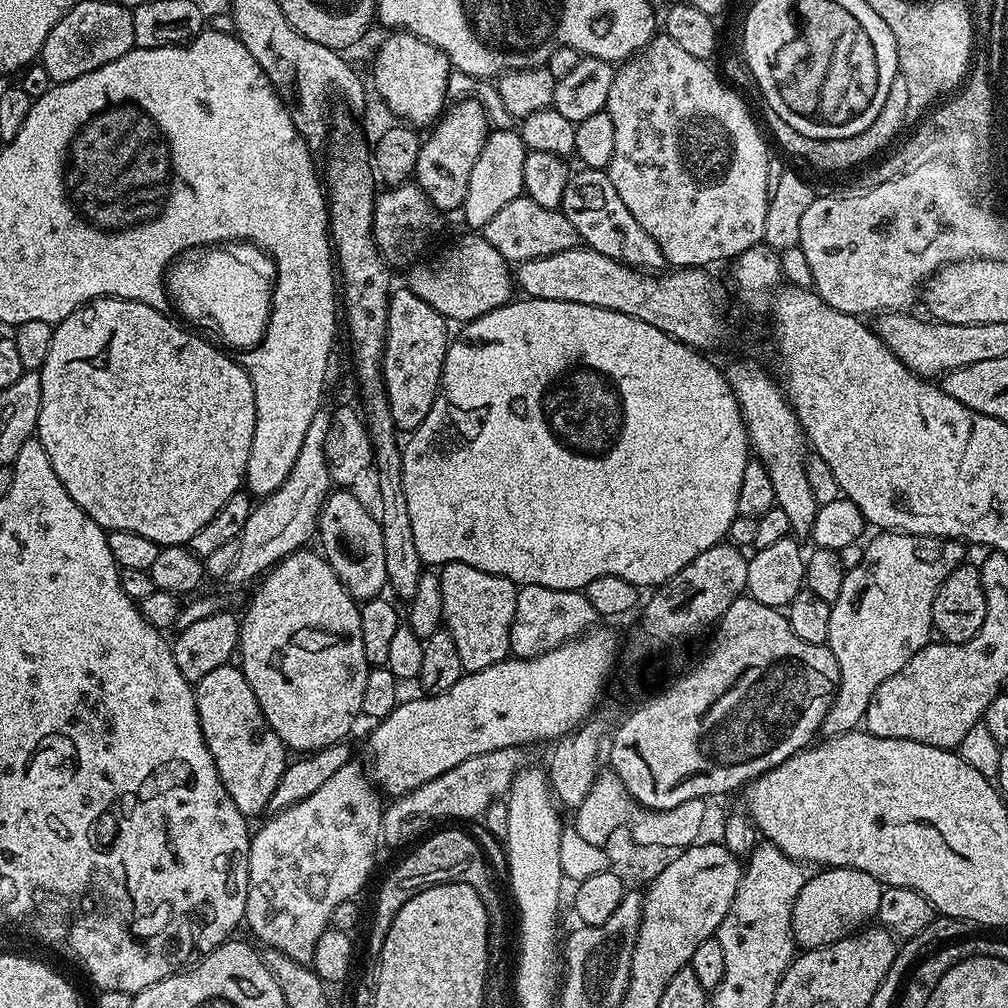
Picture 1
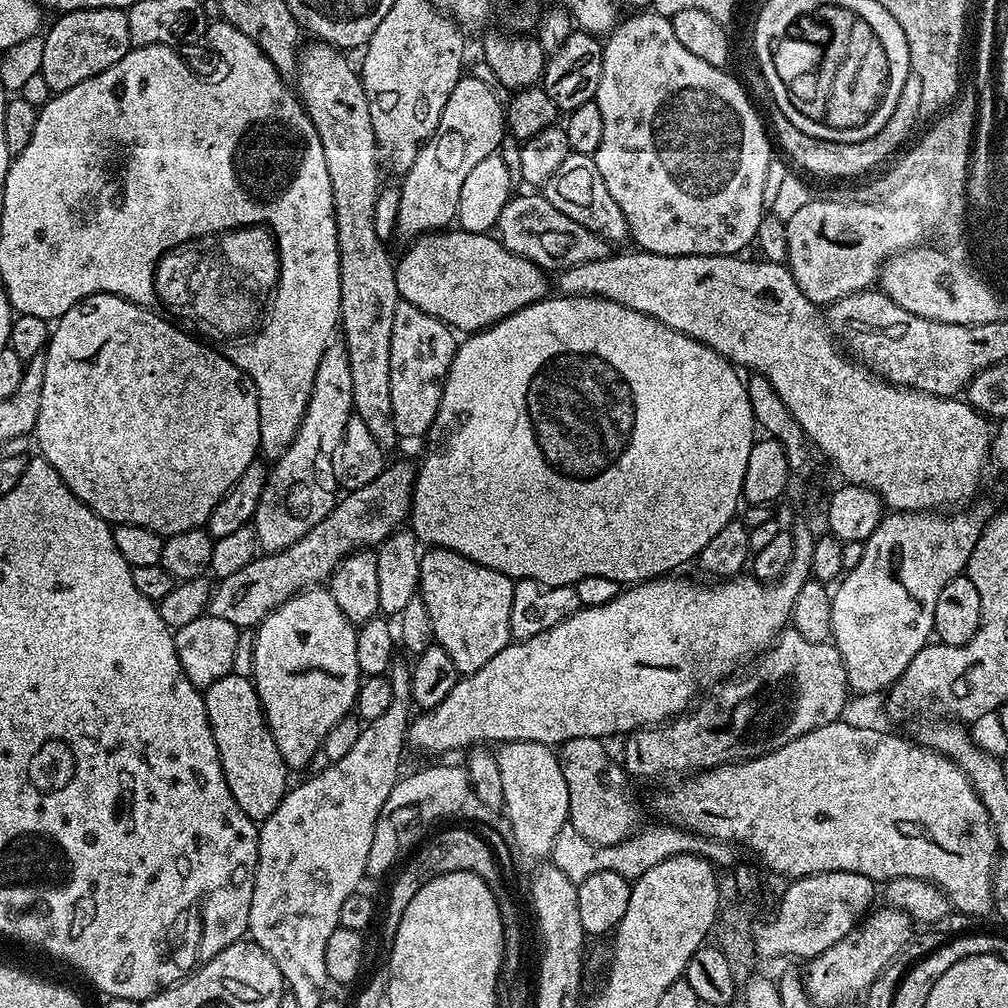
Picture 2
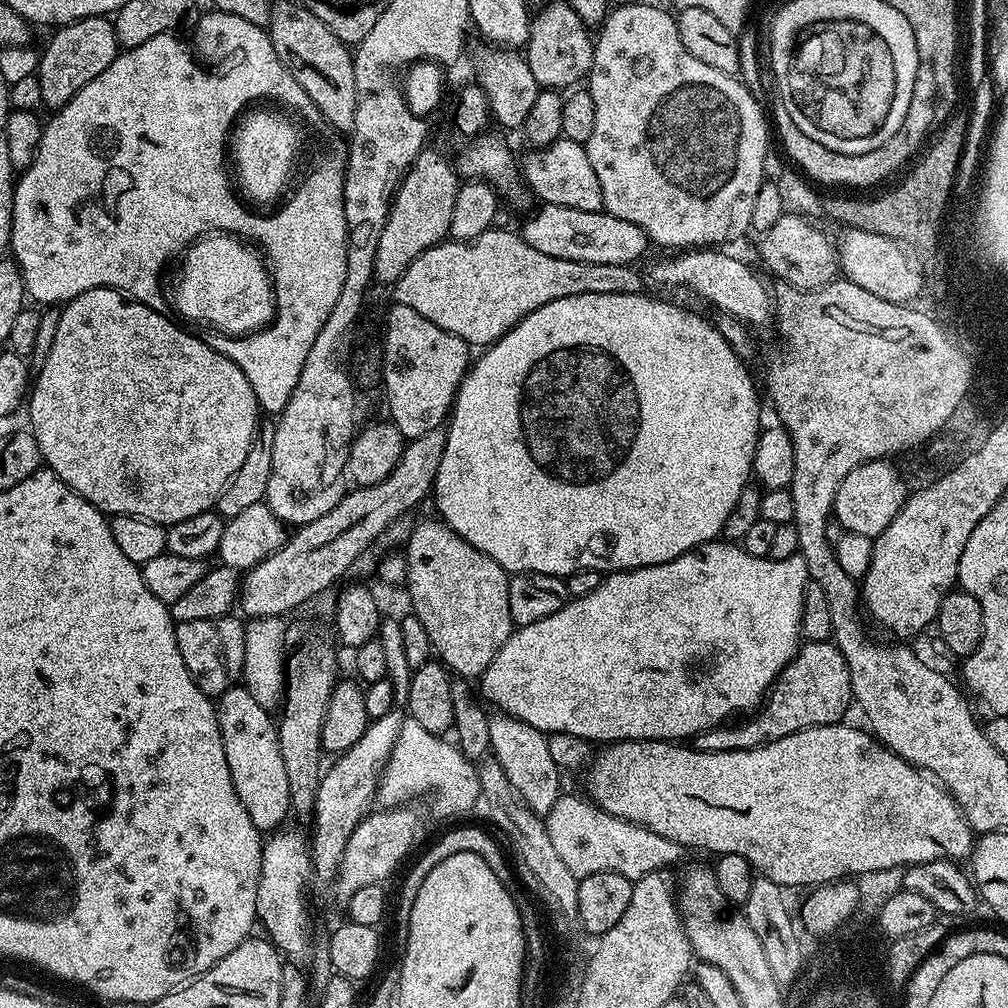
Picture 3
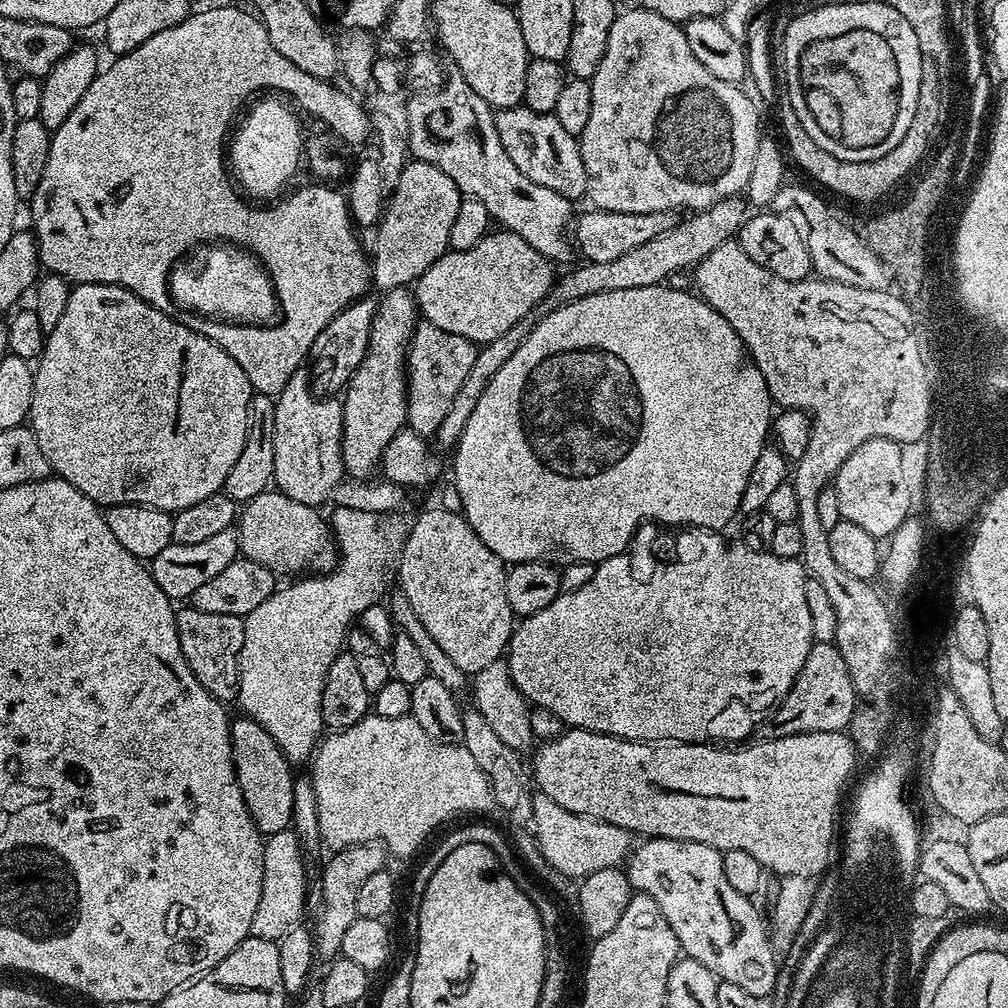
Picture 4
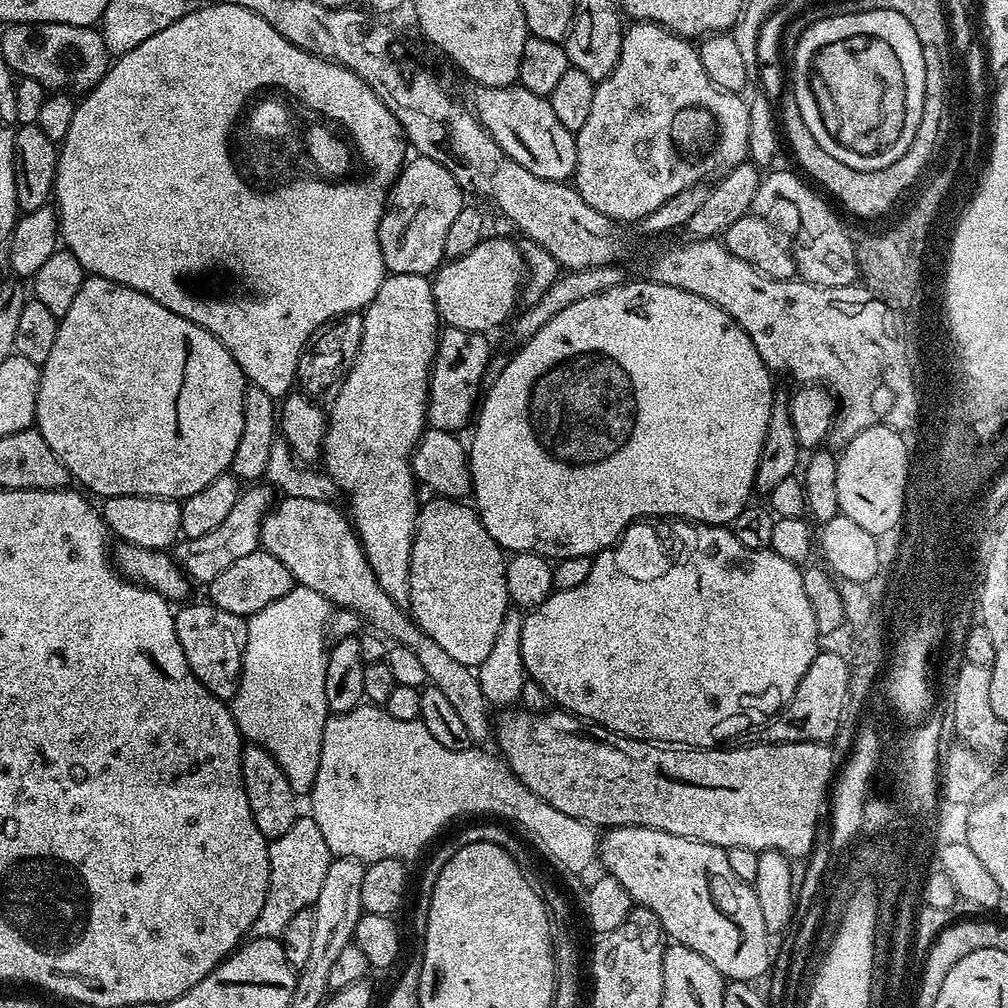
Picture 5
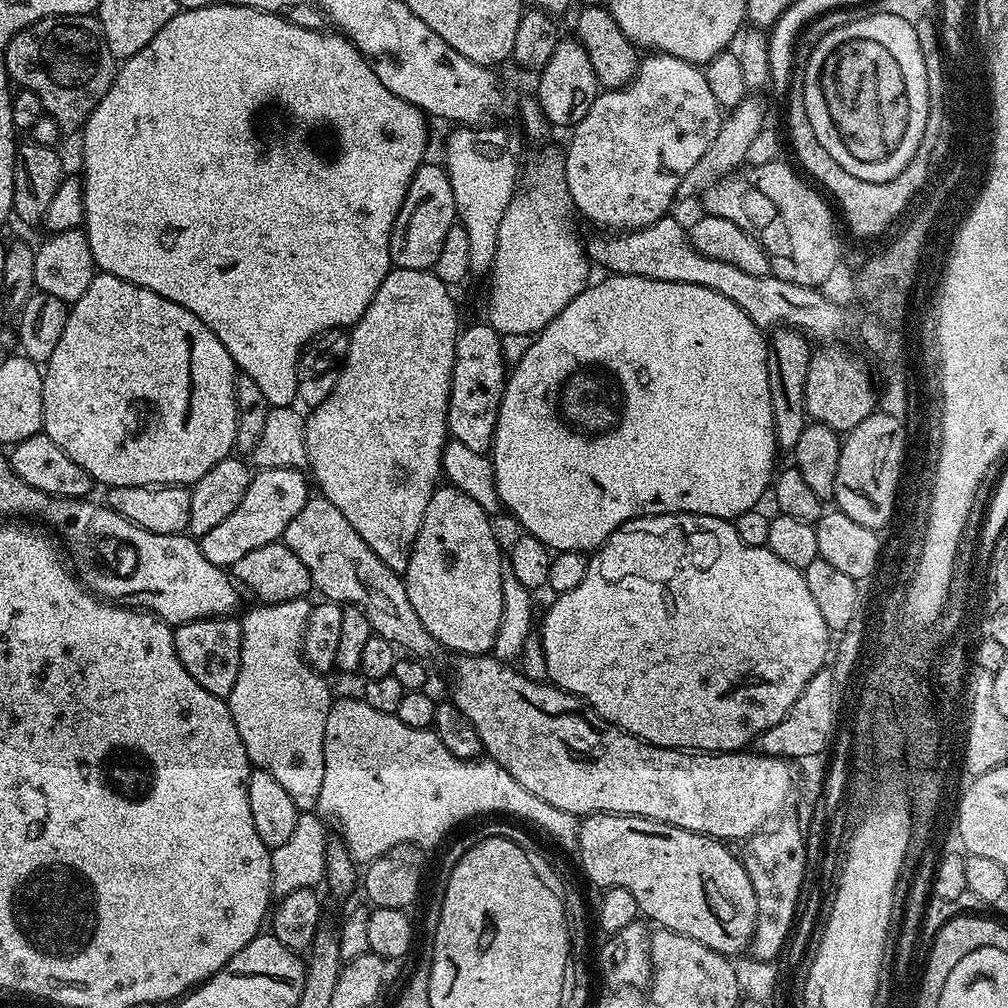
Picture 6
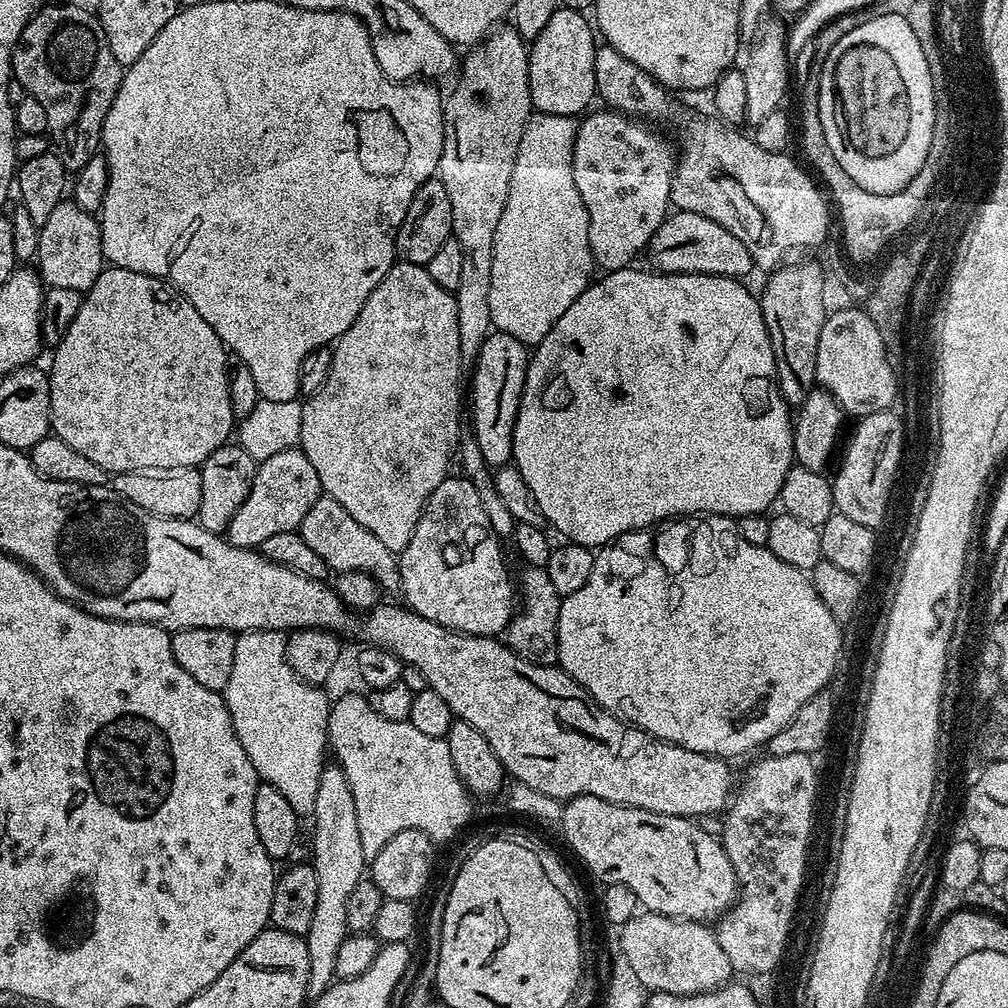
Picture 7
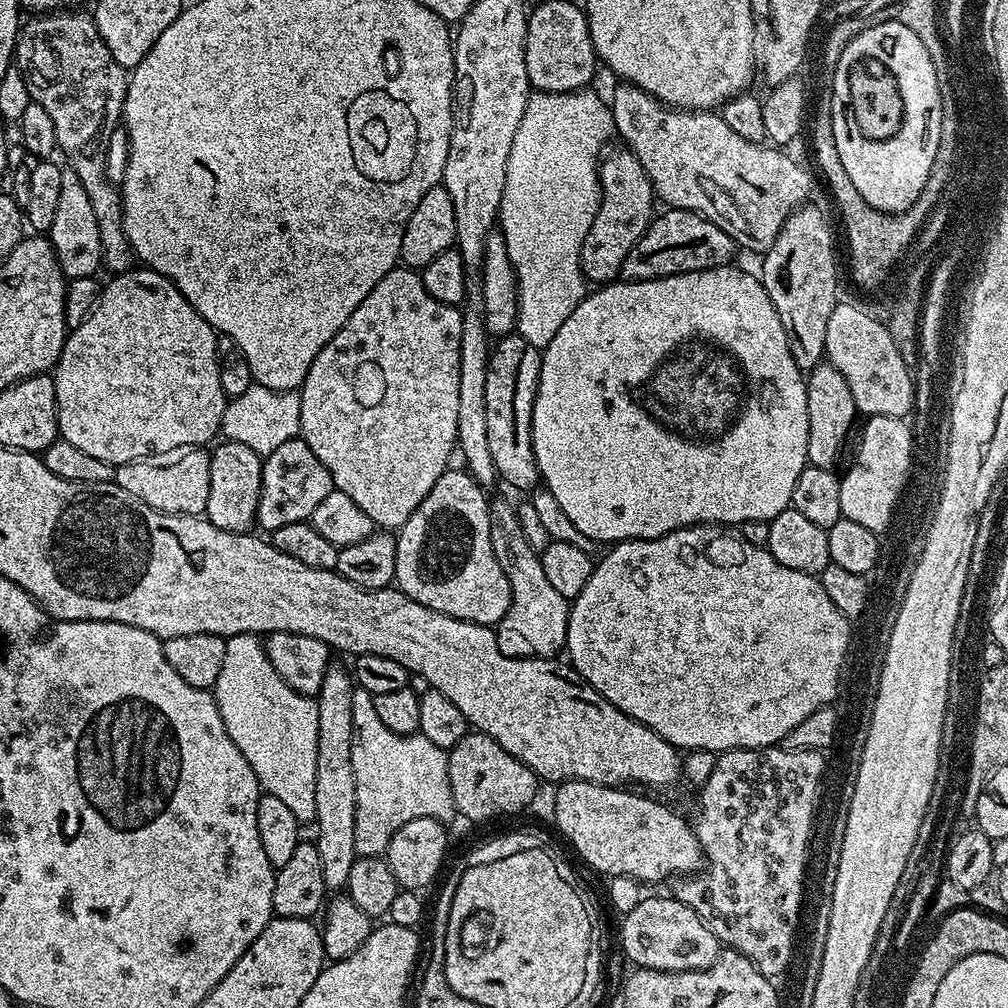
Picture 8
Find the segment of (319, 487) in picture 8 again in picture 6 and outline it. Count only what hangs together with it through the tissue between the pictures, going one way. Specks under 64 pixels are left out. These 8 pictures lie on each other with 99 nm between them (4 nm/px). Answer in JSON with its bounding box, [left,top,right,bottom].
[199,468,310,570]

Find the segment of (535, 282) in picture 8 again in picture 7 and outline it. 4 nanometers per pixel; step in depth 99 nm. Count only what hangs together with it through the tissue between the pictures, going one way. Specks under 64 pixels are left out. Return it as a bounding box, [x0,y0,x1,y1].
[490,112,594,346]

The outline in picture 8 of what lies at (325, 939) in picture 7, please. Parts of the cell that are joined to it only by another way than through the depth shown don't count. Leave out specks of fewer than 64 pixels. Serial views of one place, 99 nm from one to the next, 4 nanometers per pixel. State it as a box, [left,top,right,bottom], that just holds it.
[314,666,357,890]

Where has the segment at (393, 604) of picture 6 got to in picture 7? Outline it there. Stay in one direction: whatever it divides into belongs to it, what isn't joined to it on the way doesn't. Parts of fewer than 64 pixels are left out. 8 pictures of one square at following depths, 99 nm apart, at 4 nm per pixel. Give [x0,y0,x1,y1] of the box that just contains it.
[298,495,400,593]

